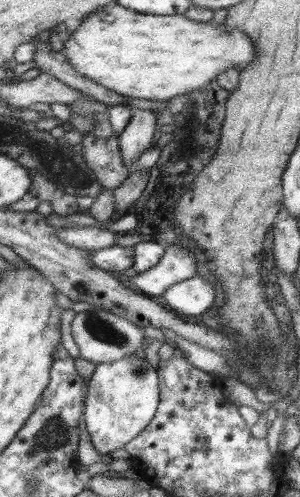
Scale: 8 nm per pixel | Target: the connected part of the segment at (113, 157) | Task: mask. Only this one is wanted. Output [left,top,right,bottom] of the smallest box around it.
[79,133,130,190]

